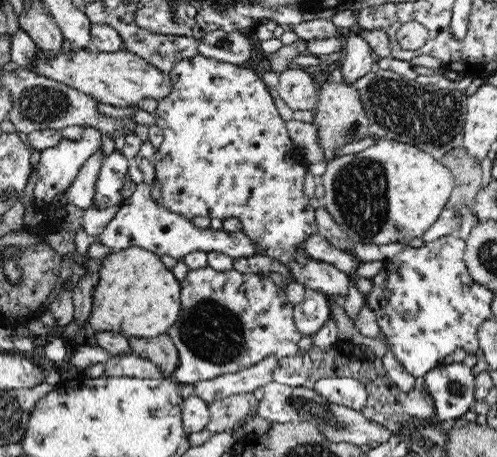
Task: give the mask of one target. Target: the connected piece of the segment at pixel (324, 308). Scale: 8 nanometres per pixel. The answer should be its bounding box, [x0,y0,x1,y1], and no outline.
[293,289,330,336]

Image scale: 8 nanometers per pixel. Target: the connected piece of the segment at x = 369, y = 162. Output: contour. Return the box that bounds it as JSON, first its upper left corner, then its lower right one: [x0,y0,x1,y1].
[319,138,455,246]

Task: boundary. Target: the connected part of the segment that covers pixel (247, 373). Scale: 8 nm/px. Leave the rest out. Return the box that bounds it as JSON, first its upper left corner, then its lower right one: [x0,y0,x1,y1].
[195,356,277,402]

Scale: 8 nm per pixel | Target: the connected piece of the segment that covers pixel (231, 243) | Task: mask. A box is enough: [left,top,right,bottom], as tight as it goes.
[74,182,254,260]

